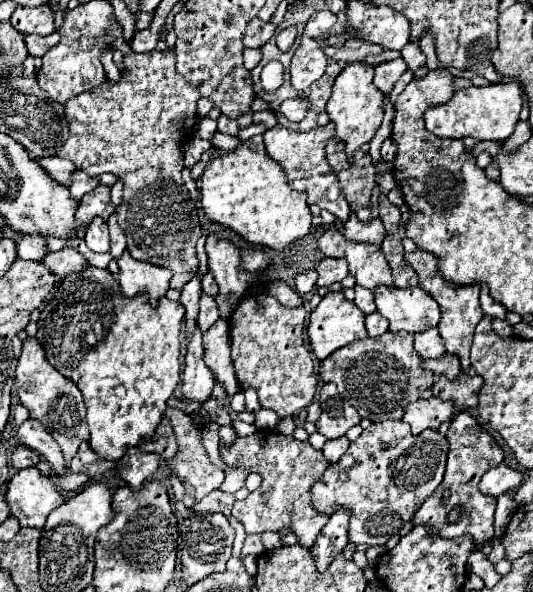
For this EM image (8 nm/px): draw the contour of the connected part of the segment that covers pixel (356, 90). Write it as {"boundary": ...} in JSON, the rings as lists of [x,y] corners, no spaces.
{"boundary":[[[349,64],[345,70],[335,78],[333,94],[327,102],[327,114],[337,126],[337,140],[345,144],[345,152],[351,156],[363,144],[367,144],[383,120],[383,94],[373,86],[373,66],[369,64]]]}

